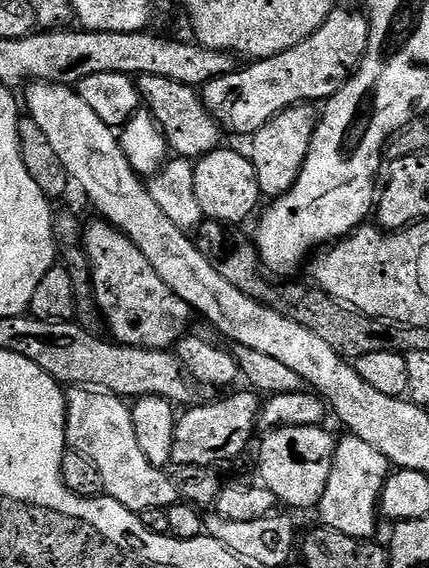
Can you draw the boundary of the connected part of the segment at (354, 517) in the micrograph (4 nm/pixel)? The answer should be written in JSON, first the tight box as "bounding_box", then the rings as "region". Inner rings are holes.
{"bounding_box":[317,434,393,540],"region":[[[350,434],[344,437],[335,445],[333,470],[329,470],[329,482],[325,482],[325,494],[321,494],[317,513],[323,519],[320,520],[322,527],[349,534],[349,538],[369,540],[379,528],[379,499],[393,466],[385,454],[381,454],[381,450],[373,450],[369,442],[361,442],[361,438]]]}

